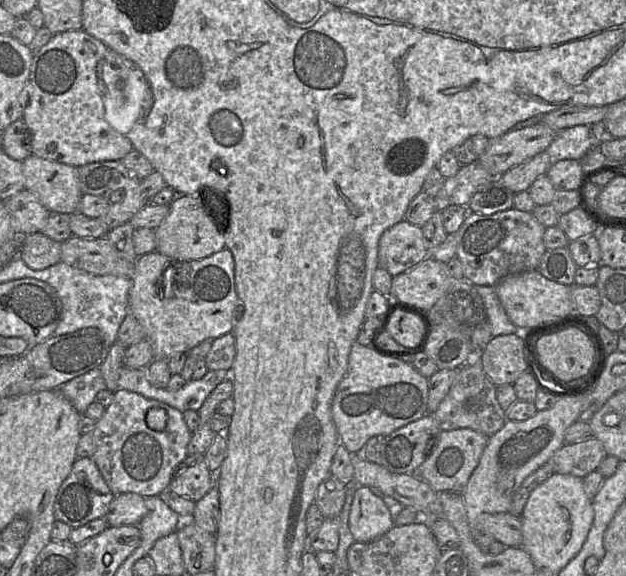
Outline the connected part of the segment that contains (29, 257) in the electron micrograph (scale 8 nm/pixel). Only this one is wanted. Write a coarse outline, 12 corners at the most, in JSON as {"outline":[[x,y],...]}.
{"outline":[[27,235],[19,256],[31,269],[61,262],[61,242]]}

